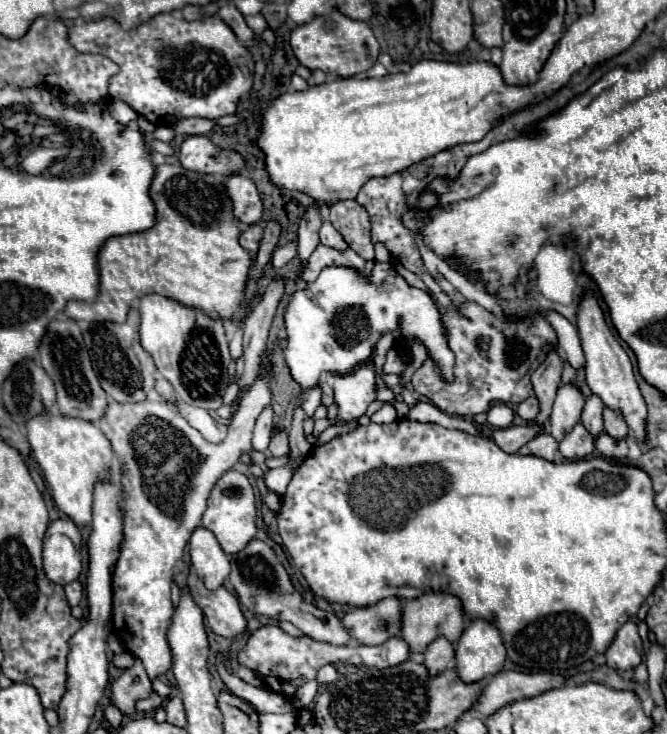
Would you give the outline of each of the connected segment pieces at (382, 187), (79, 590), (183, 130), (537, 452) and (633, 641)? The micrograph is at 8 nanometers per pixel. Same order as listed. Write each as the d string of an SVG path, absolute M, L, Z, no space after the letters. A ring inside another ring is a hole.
M396 172L392 176L380 176L380 178L370 178L362 190L358 192L358 202L366 208L366 212L370 214L370 222L372 222L372 242L384 242L386 248L390 250L392 254L392 260L394 262L402 262L402 266L406 270L412 270L416 274L430 274L432 272L426 268L424 260L416 260L416 262L408 262L408 258L418 250L418 240L416 240L416 234L402 222L402 216L404 212L408 210L406 208L406 194L404 194L404 188L402 188L402 182L404 182L404 174L402 172Z
M74 580L74 582L66 584L64 590L66 590L66 596L68 596L70 606L76 606L82 600L82 596L84 596L84 586L82 586L80 580Z
M184 118L172 126L178 134L194 136L194 134L208 134L214 128L214 120L208 118Z
M538 434L528 444L524 444L518 450L518 454L534 454L534 456L540 456L540 458L554 462L556 454L558 454L558 442L550 434Z
M628 620L620 626L616 638L606 650L606 664L616 670L628 670L640 664L642 658L642 640L638 636L636 622Z

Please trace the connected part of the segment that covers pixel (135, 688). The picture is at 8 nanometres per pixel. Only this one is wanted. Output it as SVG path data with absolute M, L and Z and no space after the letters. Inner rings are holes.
M140 658L134 660L134 666L122 670L120 678L116 678L110 686L110 702L118 706L124 714L134 714L134 702L138 698L146 698L152 692L150 678L140 662Z

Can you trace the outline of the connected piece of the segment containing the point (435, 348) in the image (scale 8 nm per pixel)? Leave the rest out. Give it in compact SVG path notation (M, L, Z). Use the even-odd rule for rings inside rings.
M376 262L370 278L340 266L324 268L314 284L292 294L284 314L288 330L286 362L292 378L302 388L312 388L324 370L346 374L368 360L370 348L376 346L384 332L398 326L398 318L402 318L402 334L408 340L424 342L428 354L440 364L444 378L452 380L454 354L446 346L440 312L432 298L424 290L410 288L390 264L382 262Z

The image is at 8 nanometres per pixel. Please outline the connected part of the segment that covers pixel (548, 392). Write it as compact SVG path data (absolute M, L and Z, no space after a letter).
M552 348L546 356L546 360L536 368L536 372L532 374L532 384L534 384L534 394L540 400L540 414L536 418L536 424L542 426L548 416L550 416L550 408L552 402L556 398L556 390L560 386L560 378L562 378L562 360L556 348Z

